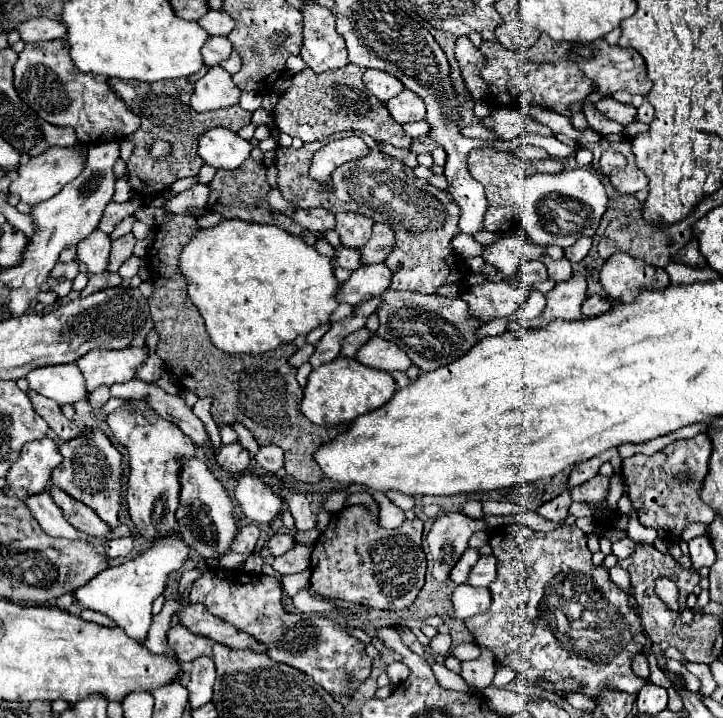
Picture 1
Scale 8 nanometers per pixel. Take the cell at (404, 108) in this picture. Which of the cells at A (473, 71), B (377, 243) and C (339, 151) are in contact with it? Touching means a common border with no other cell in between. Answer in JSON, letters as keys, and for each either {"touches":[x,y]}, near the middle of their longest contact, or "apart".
{"A":"apart","B":"apart","C":"apart"}

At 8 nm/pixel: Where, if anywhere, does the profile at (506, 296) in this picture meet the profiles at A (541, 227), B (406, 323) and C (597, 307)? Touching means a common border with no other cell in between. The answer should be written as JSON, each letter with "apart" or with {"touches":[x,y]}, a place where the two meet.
{"A":"apart","B":{"touches":[470,311]},"C":"apart"}

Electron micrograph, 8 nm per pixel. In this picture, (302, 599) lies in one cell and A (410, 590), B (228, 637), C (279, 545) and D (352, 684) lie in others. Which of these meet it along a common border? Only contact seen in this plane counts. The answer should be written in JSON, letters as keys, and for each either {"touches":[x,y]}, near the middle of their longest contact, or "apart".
{"A":{"touches":[321,596]},"B":"apart","C":"apart","D":{"touches":[311,612]}}

